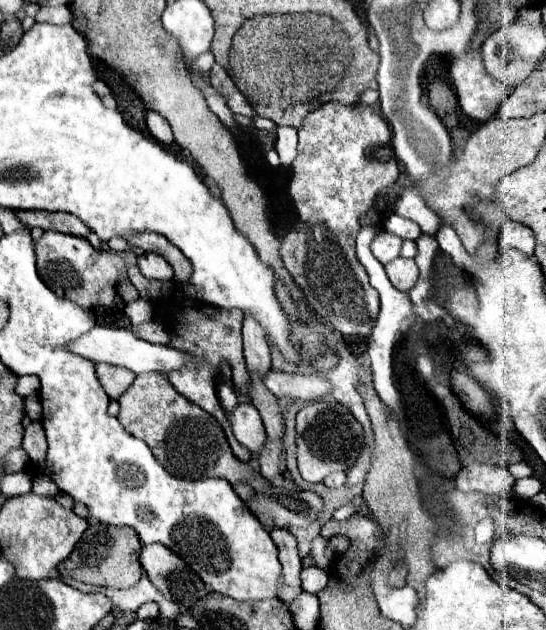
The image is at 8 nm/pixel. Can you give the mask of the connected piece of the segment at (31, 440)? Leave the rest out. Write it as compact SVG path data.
M31 422L25 428L25 440L23 440L23 450L29 454L31 462L35 466L41 466L45 462L47 454L47 440L45 440L45 430L41 422Z

